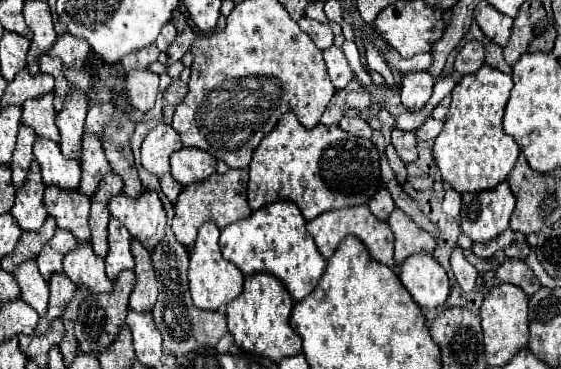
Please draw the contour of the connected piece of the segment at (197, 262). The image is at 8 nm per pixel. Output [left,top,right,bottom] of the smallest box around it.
[189,220,243,310]

